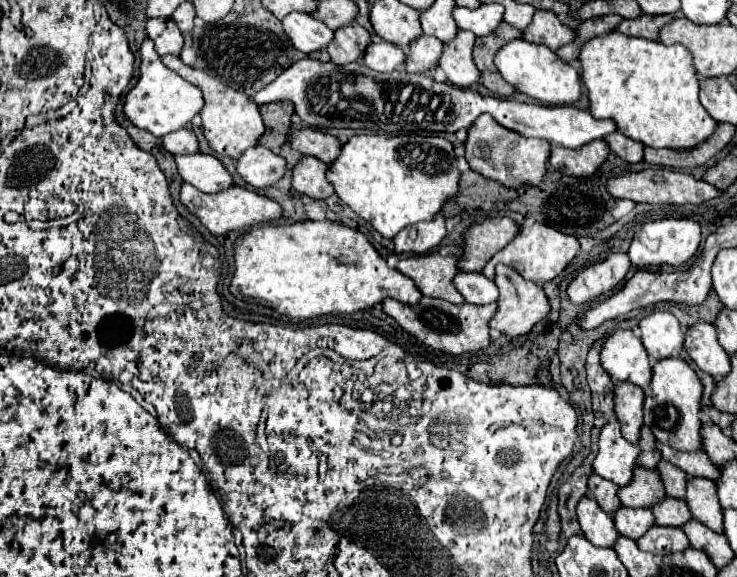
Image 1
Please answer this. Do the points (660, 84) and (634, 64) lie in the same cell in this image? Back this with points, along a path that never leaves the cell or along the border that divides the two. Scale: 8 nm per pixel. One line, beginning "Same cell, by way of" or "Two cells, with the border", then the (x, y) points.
Same cell, by way of (648, 73)

